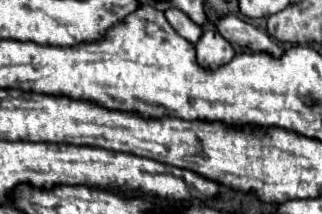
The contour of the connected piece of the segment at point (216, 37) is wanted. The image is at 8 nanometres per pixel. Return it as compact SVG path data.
M206 29L196 43L196 55L202 67L214 69L228 63L236 53L234 53L234 47L220 33Z

